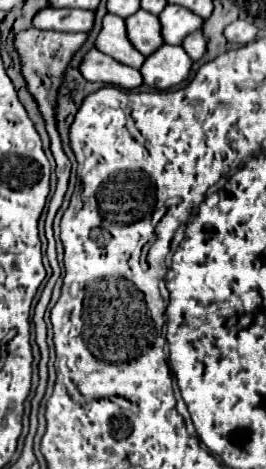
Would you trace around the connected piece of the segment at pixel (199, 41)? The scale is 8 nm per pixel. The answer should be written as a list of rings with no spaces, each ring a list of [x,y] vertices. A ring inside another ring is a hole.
[[[201,30],[199,32],[193,32],[191,36],[187,36],[181,46],[191,56],[191,60],[201,60],[205,56],[205,52],[207,52],[207,42],[205,42]]]

